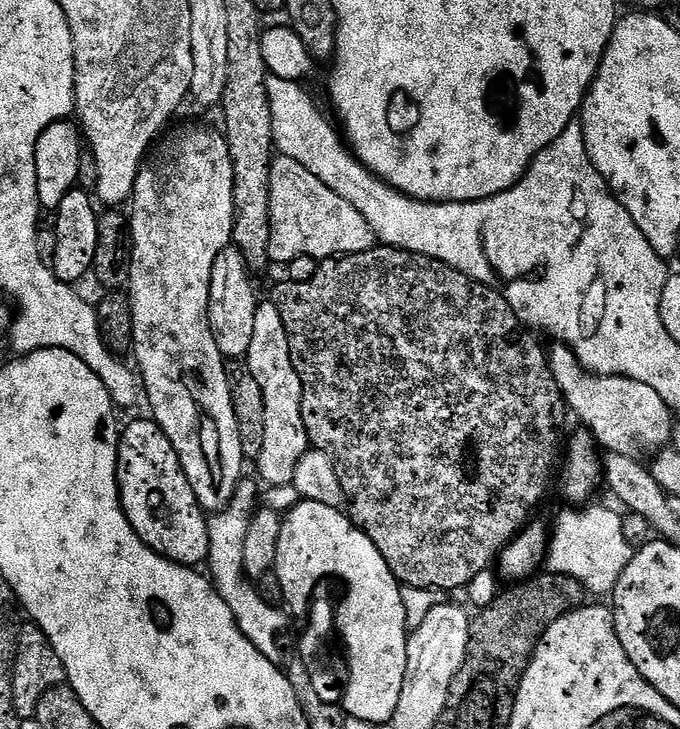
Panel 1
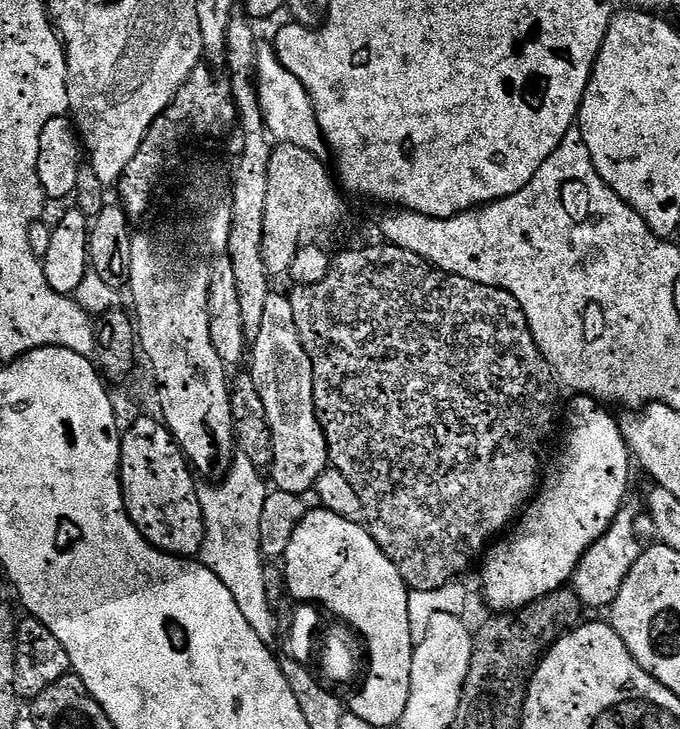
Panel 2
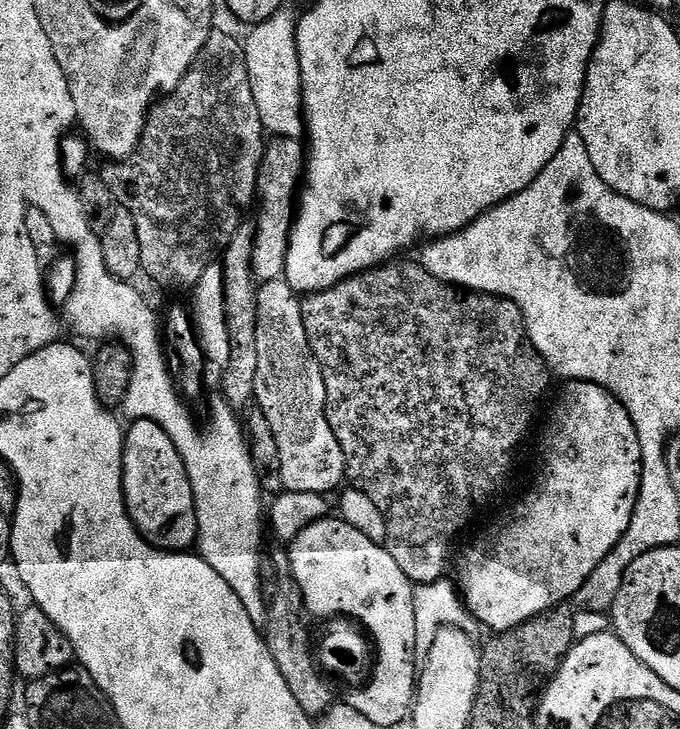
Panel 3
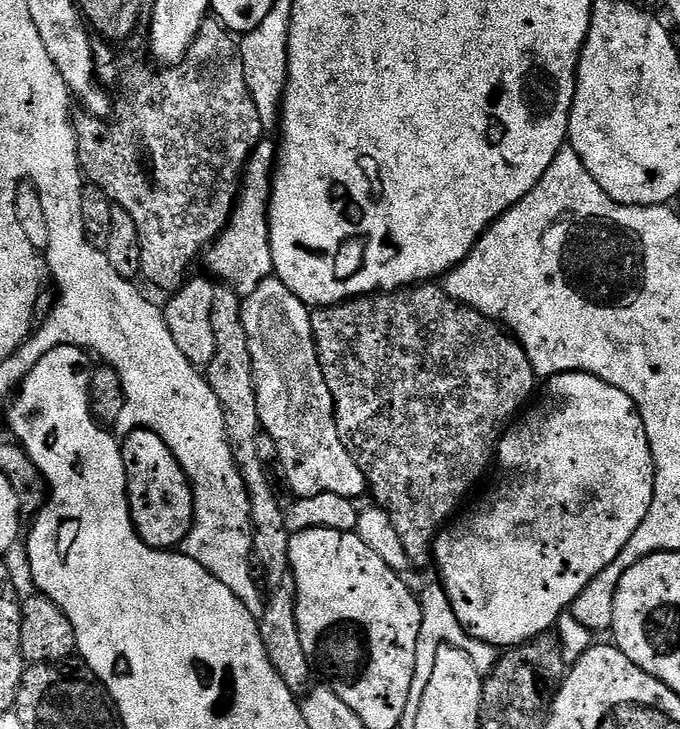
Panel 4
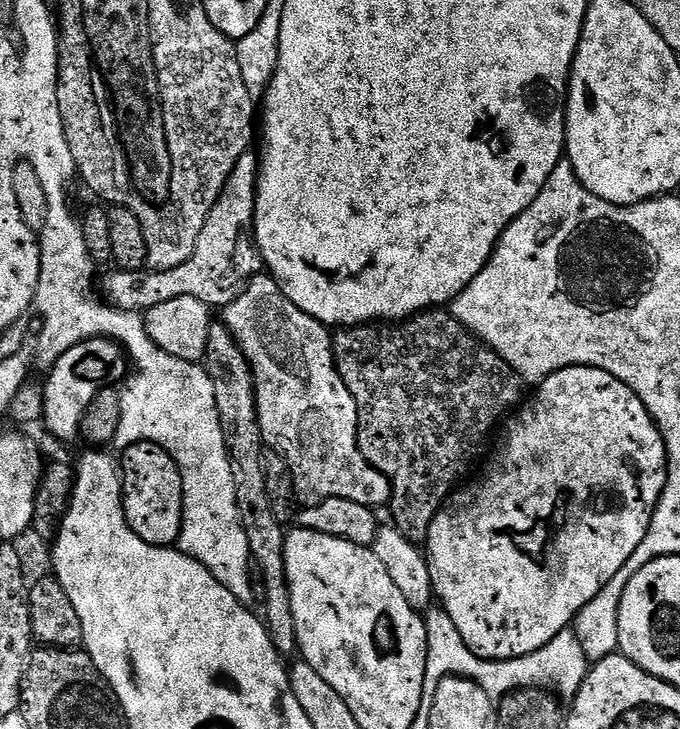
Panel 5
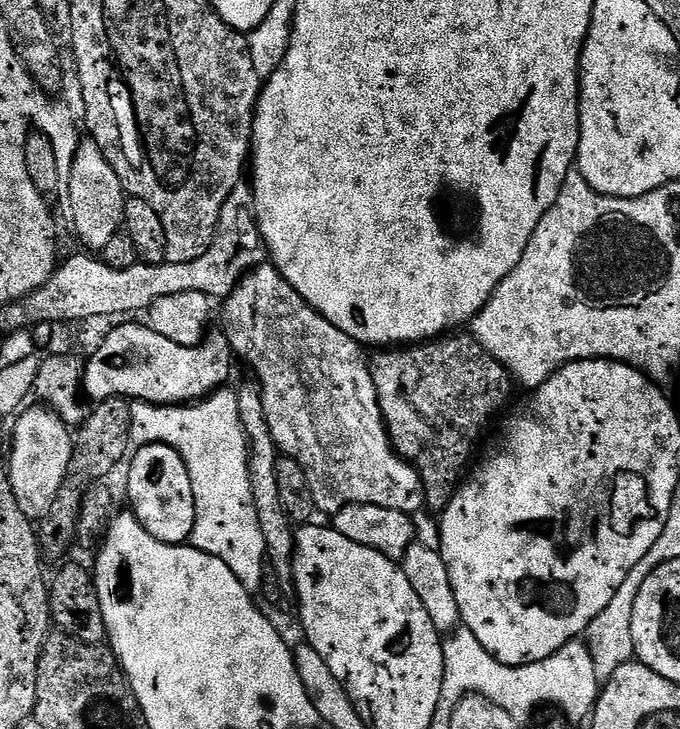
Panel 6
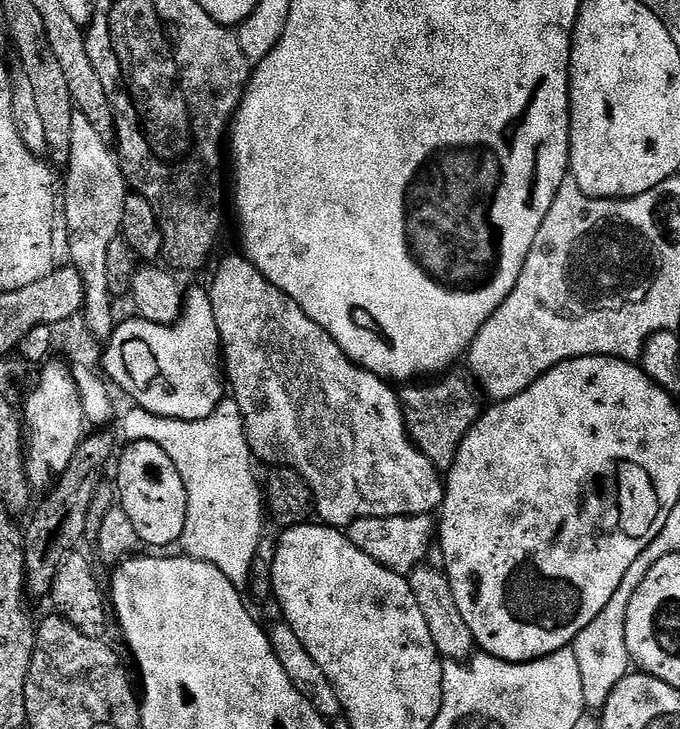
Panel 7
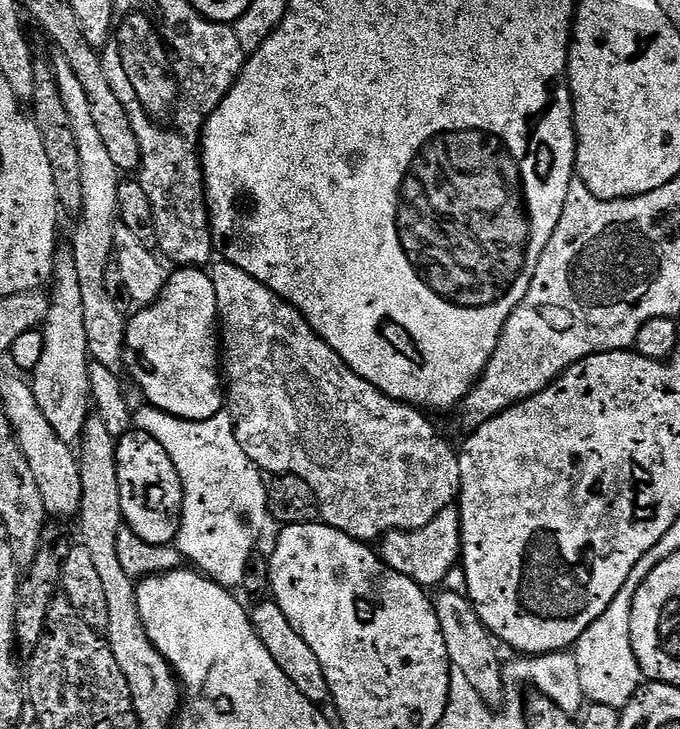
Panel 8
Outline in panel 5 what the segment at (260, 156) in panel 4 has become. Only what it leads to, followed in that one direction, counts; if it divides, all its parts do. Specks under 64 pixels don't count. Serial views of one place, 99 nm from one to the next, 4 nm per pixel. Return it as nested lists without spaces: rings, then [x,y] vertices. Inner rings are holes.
[[[249,150],[238,158],[238,166],[230,171],[225,186],[218,194],[213,209],[206,218],[205,226],[198,235],[193,256],[180,266],[170,270],[114,270],[107,278],[105,297],[113,307],[124,312],[144,312],[162,302],[174,302],[174,298],[198,298],[209,306],[227,306],[234,303],[242,289],[261,271],[260,250],[256,246],[256,184],[260,181],[260,158]]]

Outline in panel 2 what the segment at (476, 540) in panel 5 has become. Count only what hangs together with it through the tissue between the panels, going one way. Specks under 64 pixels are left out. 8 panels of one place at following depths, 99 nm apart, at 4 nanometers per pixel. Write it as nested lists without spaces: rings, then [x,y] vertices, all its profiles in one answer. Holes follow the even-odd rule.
[[[576,394],[571,398],[573,400],[569,402],[568,409],[566,404],[562,412],[564,445],[560,448],[560,457],[553,462],[549,472],[547,469],[543,473],[538,491],[523,509],[515,527],[503,538],[497,539],[483,557],[484,573],[480,580],[484,583],[484,600],[493,608],[493,613],[515,612],[517,608],[525,608],[546,594],[565,587],[575,574],[582,557],[607,534],[608,528],[628,500],[628,479],[634,469],[634,457],[628,451],[619,419],[615,415],[612,417],[604,409],[607,407],[593,397]]]

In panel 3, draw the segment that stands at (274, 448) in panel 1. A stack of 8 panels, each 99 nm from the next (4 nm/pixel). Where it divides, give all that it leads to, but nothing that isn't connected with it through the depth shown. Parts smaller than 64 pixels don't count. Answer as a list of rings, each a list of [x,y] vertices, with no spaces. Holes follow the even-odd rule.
[[[281,278],[271,280],[265,284],[260,284],[256,289],[256,305],[258,306],[258,322],[256,323],[256,349],[258,350],[258,378],[256,379],[256,398],[255,403],[266,414],[270,427],[274,430],[274,438],[278,438],[278,454],[282,454],[282,482],[285,492],[319,492],[321,494],[332,494],[341,487],[340,483],[345,483],[348,463],[344,461],[344,451],[334,434],[334,430],[328,421],[327,407],[328,395],[326,394],[326,382],[320,369],[320,364],[316,361],[316,356],[312,352],[312,347],[306,334],[304,325],[304,305],[301,297],[293,290],[292,285],[287,280]]]

